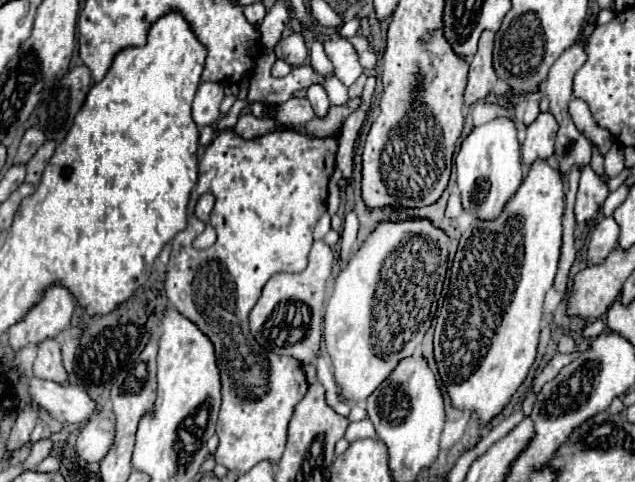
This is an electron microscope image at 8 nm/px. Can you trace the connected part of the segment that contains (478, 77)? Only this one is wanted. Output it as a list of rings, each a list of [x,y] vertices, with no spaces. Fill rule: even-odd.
[[[482,32],[480,42],[478,42],[478,52],[470,58],[468,86],[464,92],[466,104],[472,104],[480,98],[486,98],[488,92],[496,84],[496,72],[492,66],[492,46],[494,46],[494,34]]]

